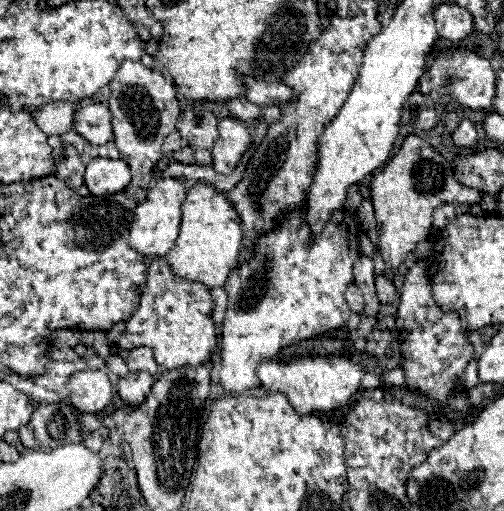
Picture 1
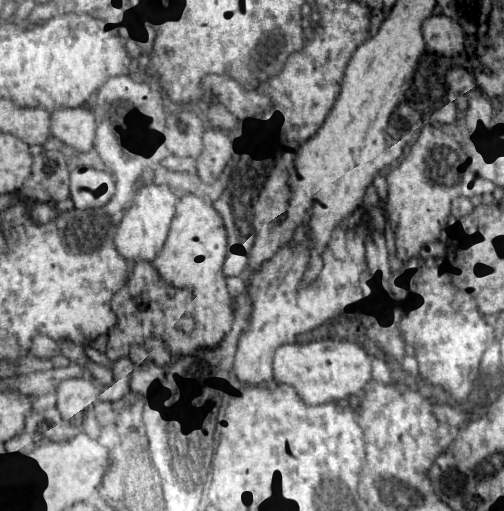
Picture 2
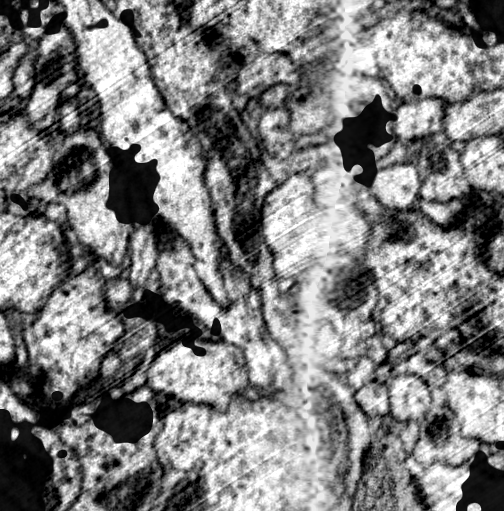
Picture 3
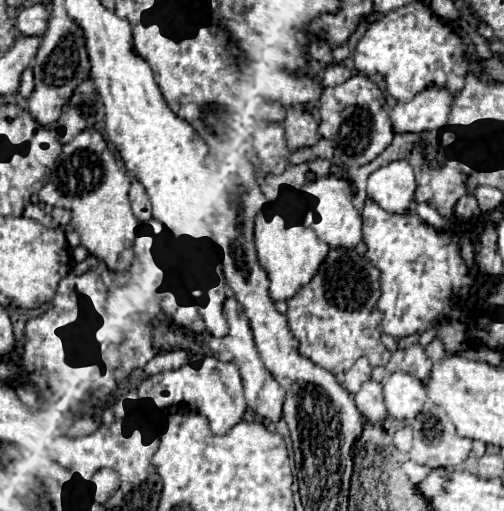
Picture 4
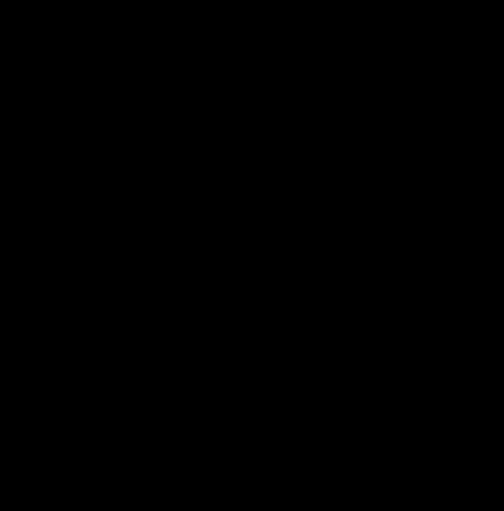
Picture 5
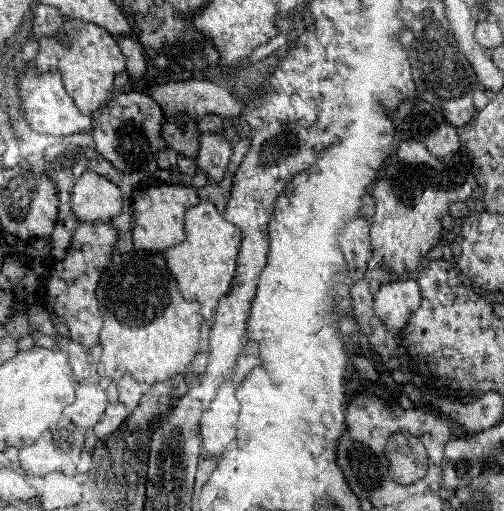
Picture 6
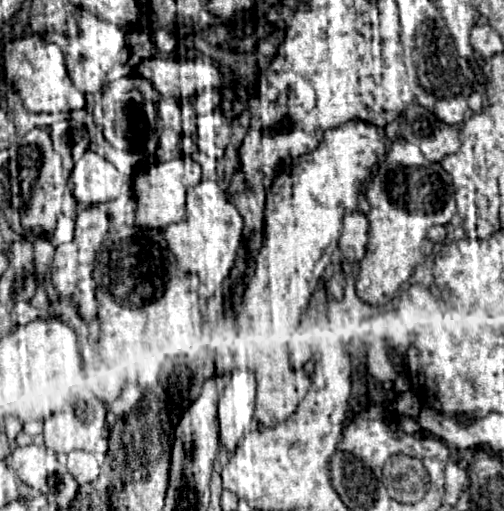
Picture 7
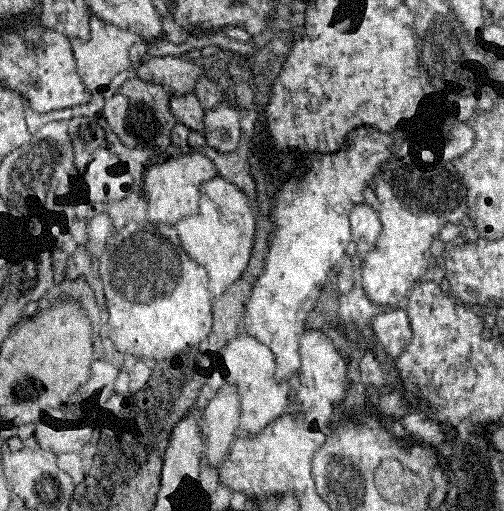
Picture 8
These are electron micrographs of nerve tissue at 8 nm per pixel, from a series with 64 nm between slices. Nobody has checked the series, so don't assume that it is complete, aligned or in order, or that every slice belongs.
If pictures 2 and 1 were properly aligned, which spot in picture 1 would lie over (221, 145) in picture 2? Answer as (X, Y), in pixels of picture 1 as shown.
(236, 134)

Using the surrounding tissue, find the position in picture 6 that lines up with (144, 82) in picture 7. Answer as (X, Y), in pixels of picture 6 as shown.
(145, 101)

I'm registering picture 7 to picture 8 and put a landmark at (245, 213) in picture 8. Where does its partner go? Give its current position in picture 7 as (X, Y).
(234, 215)

